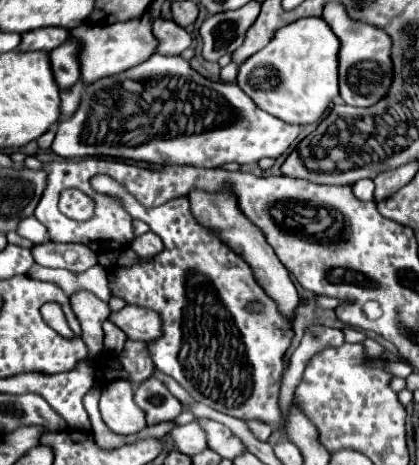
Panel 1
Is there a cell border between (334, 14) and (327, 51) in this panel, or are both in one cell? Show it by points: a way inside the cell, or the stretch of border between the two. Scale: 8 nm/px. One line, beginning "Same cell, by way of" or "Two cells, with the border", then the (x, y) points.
Two cells, with the border (322, 17), (327, 22), (327, 25), (331, 27), (333, 33), (335, 33), (339, 40), (339, 95)

